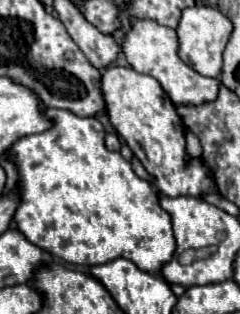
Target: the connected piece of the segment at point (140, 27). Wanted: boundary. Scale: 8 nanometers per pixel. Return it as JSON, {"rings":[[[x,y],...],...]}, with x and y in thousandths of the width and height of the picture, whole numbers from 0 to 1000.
{"rings":[[[571,61],[529,92],[529,105],[513,118],[504,162],[529,188],[529,201],[563,226],[646,245],[671,264],[696,309],[729,334],[746,334],[746,328],[754,334],[838,334],[838,328],[888,322],[913,296],[913,258],[879,252],[879,245],[846,245],[813,220],[771,207],[738,175],[738,143],[746,143],[746,131],[738,131],[738,105],[721,92],[704,92],[688,80],[663,80],[638,61]]]}

